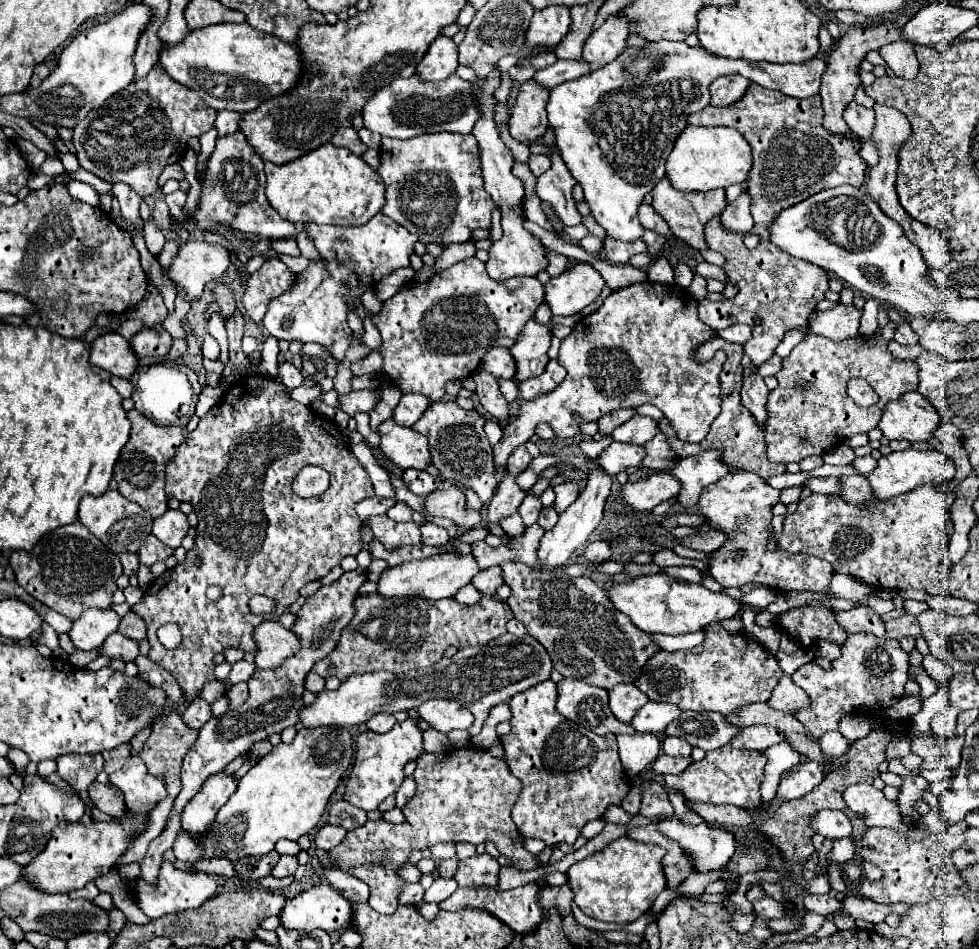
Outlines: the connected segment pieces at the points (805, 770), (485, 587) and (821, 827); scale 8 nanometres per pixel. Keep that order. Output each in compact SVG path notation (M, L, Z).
M807 761L797 767L797 771L789 771L787 775L781 775L781 783L777 787L775 799L791 801L805 797L813 787L821 783L821 777L825 777L823 767L817 761Z
M495 565L495 567L489 567L489 569L479 571L479 573L471 579L471 583L473 583L475 589L481 591L485 597L493 597L495 591L497 591L497 587L503 585L503 579L501 579L501 567Z
M819 811L813 817L813 827L829 839L847 837L851 833L851 821L843 811Z

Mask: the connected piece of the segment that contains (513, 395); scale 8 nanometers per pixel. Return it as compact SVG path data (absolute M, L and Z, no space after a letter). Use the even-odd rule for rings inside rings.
M497 379L497 383L499 383L499 389L501 389L503 397L507 399L507 403L513 403L513 401L517 401L519 389L517 389L517 385L515 385L511 379Z

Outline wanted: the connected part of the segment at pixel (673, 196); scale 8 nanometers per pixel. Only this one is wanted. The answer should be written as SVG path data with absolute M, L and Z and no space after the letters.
M661 179L661 183L657 183L657 187L653 189L653 209L669 223L671 231L675 237L679 237L681 241L689 243L695 249L705 249L705 239L703 239L703 229L705 223L717 215L723 213L723 209L727 207L727 197L725 197L725 189L715 189L709 193L681 193L681 191L673 191L673 187L669 187L669 179Z

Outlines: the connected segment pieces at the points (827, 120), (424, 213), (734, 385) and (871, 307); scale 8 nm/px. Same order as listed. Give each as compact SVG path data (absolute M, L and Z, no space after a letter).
M893 21L891 23L877 23L877 25L869 25L869 27L853 27L843 37L837 39L833 49L829 51L827 69L825 69L823 77L821 77L821 89L819 89L821 109L823 109L823 127L829 133L835 133L835 135L847 137L851 141L857 141L857 135L853 135L853 131L847 127L847 123L843 119L843 111L853 101L855 91L861 85L859 71L861 71L861 63L863 63L865 55L871 49L881 49L883 45L893 43L893 41L905 41L903 31Z
M419 135L413 139L381 139L381 163L377 173L385 181L387 187L387 203L383 207L383 215L403 225L409 233L417 235L423 245L439 243L447 247L451 243L467 243L475 229L491 229L491 211L495 209L493 199L483 187L479 147L473 135Z
M719 337L707 341L705 345L701 345L697 351L703 353L703 355L713 355L717 349L723 349L727 353L727 361L723 363L723 371L719 375L721 379L721 413L719 417L711 423L711 429L709 429L709 435L701 441L701 443L681 443L675 435L673 435L673 429L669 427L669 421L663 417L661 419L661 425L659 429L665 433L667 437L667 443L669 447L673 449L673 453L677 457L691 457L691 455L697 455L697 453L703 453L703 451L709 451L709 449L717 449L721 453L721 461L731 469L731 471L749 471L749 473L755 473L763 479L769 479L773 475L779 475L779 473L785 473L787 467L785 463L773 463L767 459L767 453L765 453L765 439L763 439L763 429L757 425L757 421L753 421L753 415L741 405L741 397L739 397L739 389L741 389L741 375L743 375L743 367L741 367L741 355L743 355L743 347L741 345L735 345L735 343L727 343Z
M875 299L865 301L861 329L859 329L861 335L873 335L877 331L877 309L879 309L879 301L875 301Z

